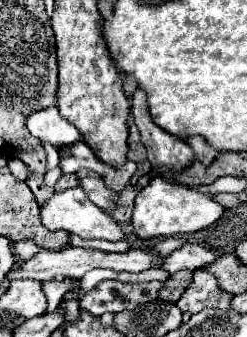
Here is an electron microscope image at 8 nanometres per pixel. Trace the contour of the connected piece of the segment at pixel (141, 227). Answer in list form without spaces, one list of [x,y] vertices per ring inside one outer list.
[[[154,177],[138,195],[134,203],[132,227],[140,239],[152,237],[174,237],[200,231],[224,215],[224,207],[214,201],[214,195],[202,193],[194,187],[168,181],[164,177]]]

